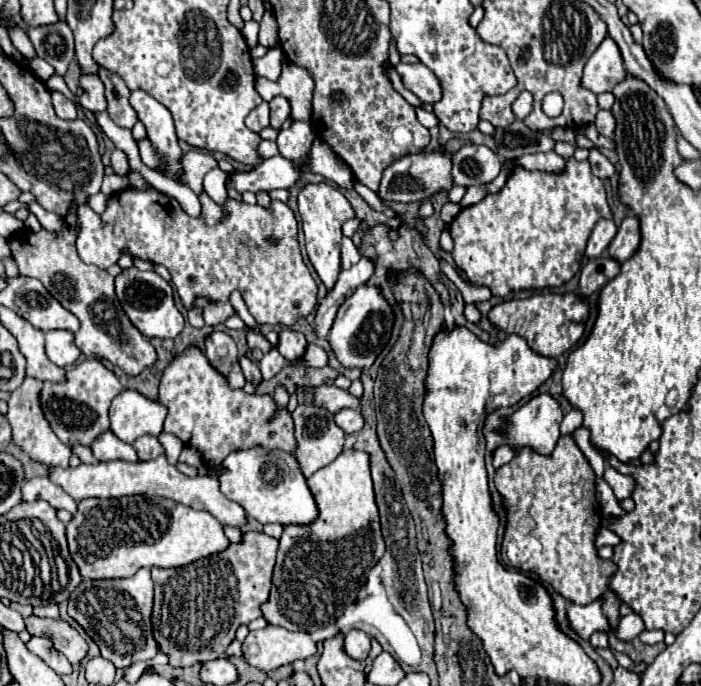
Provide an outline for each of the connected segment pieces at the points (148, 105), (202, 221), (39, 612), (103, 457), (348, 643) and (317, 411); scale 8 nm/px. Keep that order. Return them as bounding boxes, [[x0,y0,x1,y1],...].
[[131,91,183,181],[77,185,317,327],[33,603,59,619],[91,431,139,463],[343,629,371,661],[293,403,345,477]]

